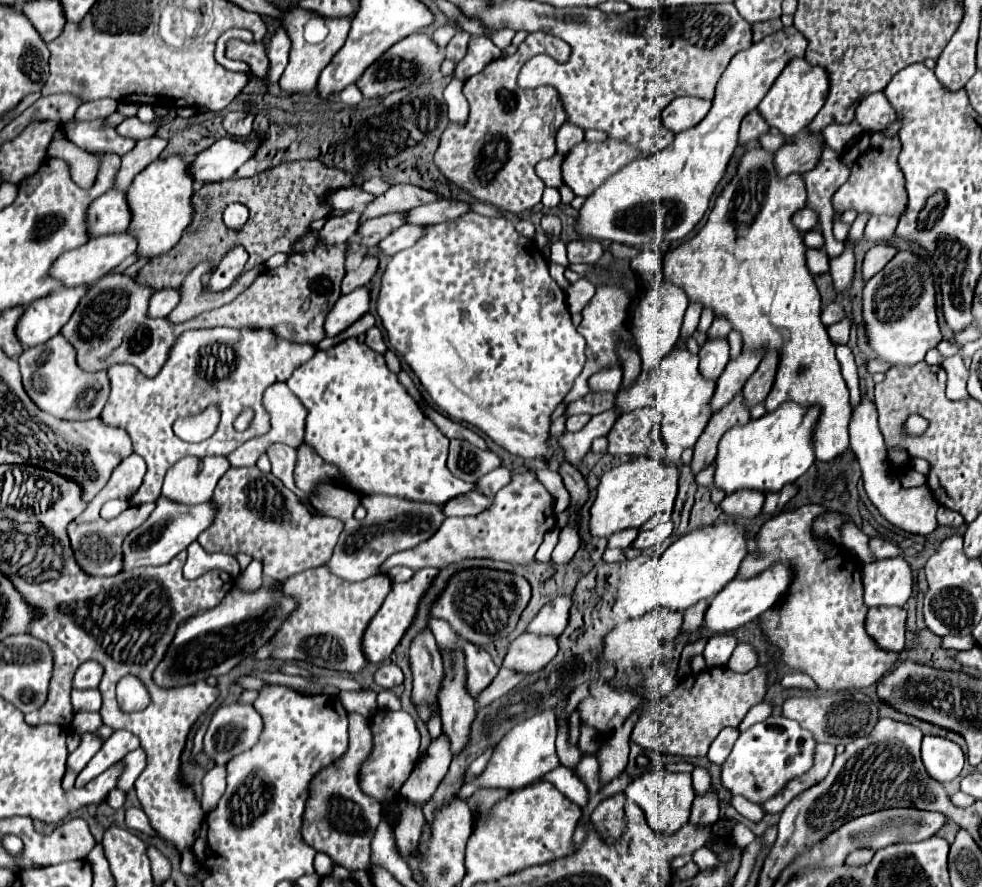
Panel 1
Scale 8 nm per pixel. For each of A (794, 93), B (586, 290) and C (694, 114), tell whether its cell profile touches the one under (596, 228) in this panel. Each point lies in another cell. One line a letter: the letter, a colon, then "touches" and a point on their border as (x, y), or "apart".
A: touches (776, 79)
B: apart
C: touches (699, 122)

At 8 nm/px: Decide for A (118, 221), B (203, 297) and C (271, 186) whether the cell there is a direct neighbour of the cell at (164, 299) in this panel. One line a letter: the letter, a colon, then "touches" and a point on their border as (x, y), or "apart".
A: apart
B: touches (177, 304)
C: touches (166, 288)

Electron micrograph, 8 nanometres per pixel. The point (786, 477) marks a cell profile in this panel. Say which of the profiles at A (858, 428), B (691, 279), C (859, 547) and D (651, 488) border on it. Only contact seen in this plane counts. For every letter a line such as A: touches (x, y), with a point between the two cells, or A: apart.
A: apart
B: touches (814, 423)
C: apart
D: apart

